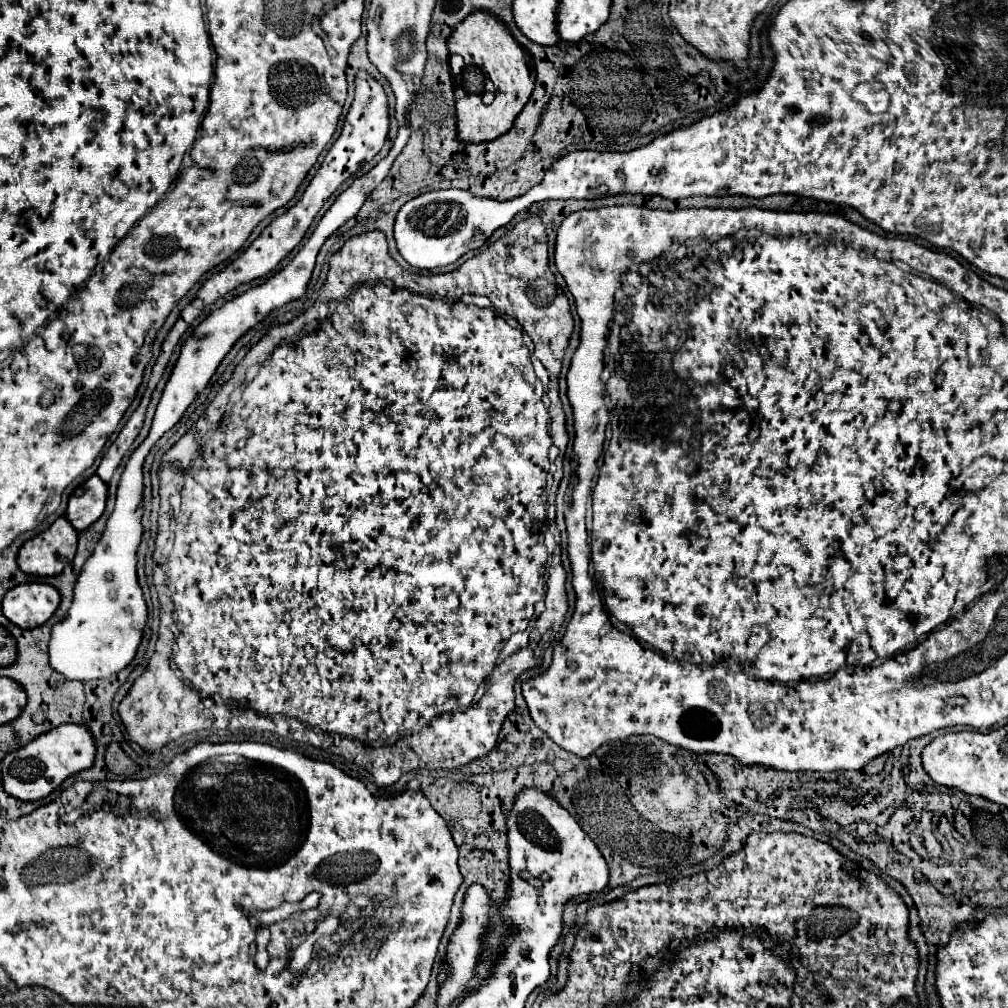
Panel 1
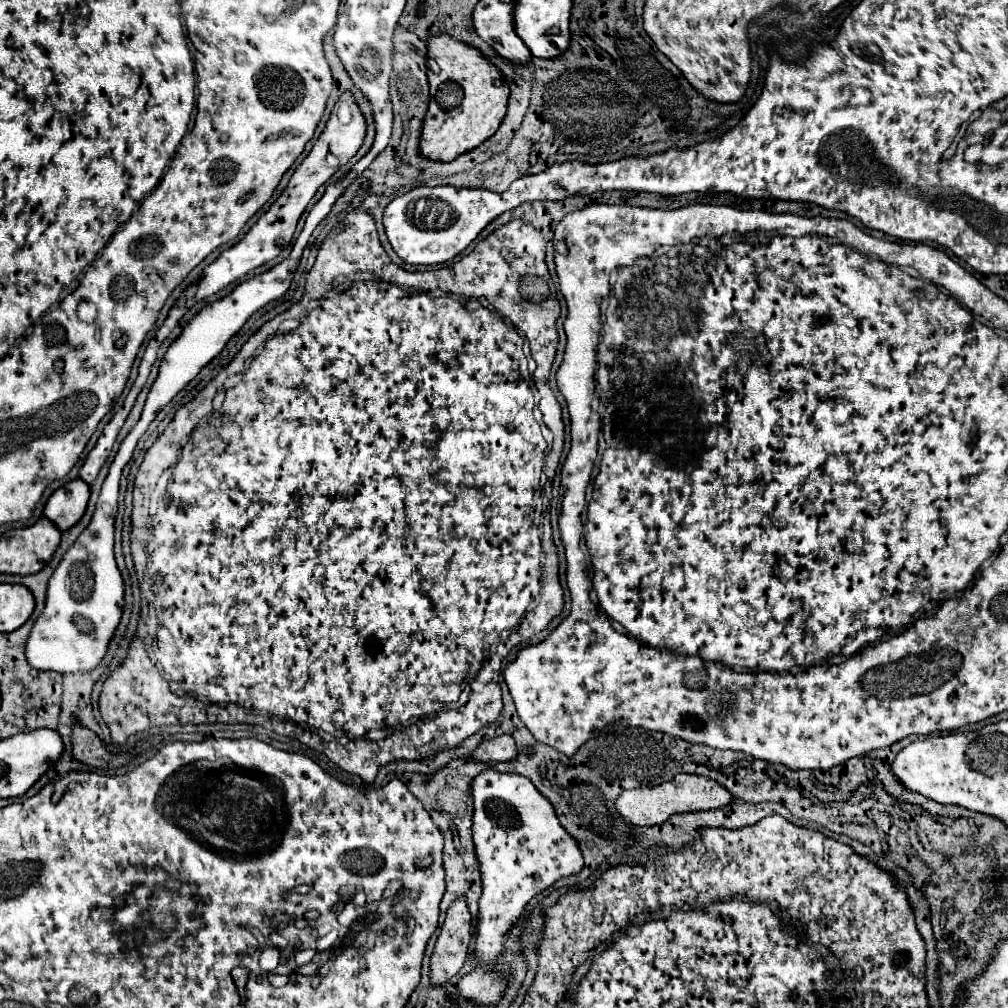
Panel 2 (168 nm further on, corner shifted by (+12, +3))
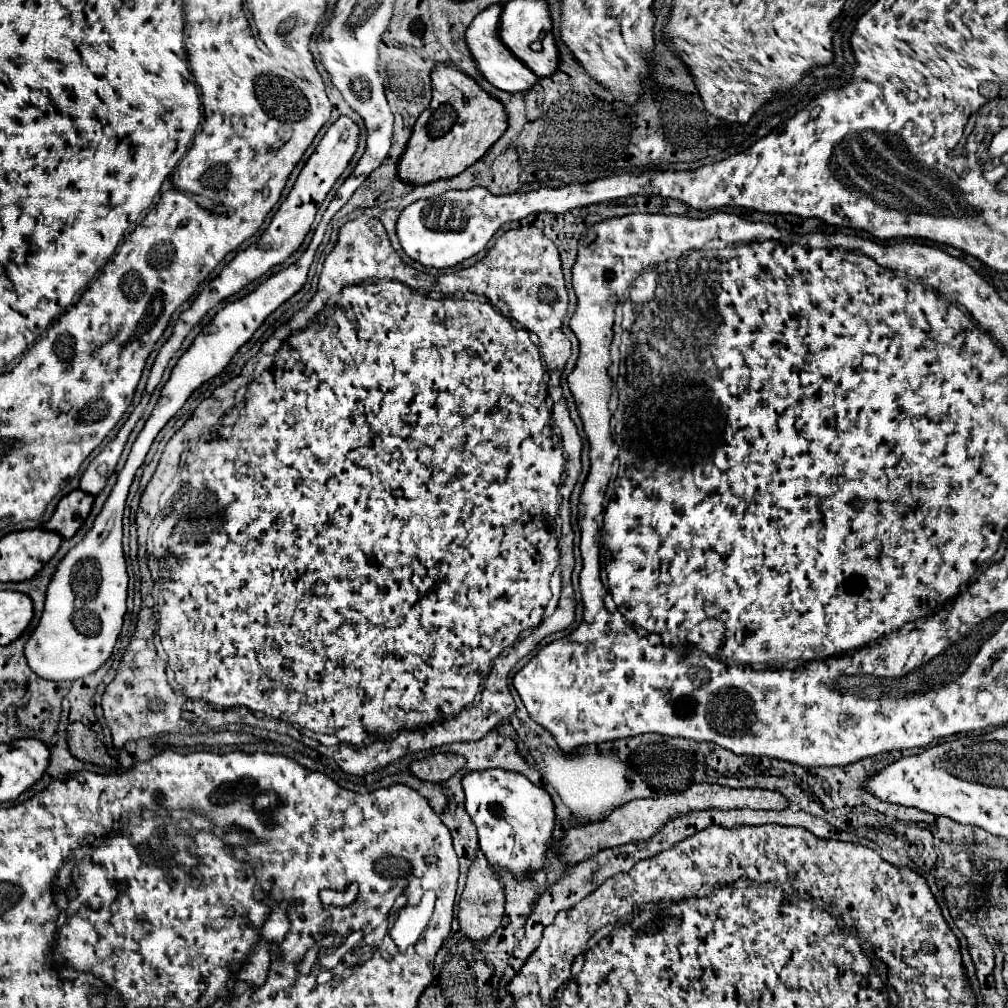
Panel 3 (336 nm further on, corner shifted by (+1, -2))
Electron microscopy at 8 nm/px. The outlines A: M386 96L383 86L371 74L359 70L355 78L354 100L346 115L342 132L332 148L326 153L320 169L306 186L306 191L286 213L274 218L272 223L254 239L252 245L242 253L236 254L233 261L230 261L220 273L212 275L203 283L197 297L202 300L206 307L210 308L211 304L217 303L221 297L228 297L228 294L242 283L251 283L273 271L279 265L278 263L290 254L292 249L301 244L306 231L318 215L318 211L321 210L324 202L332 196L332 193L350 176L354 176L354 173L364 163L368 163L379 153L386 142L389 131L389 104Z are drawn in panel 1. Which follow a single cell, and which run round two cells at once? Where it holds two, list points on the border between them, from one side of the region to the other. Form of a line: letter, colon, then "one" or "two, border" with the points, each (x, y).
A: one

